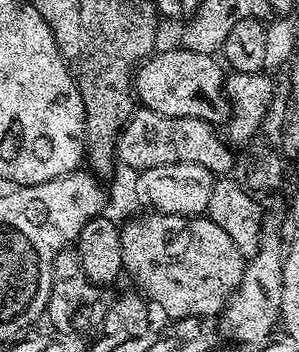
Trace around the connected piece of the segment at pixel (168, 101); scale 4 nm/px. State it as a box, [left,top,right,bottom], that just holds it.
[134,47,232,121]

